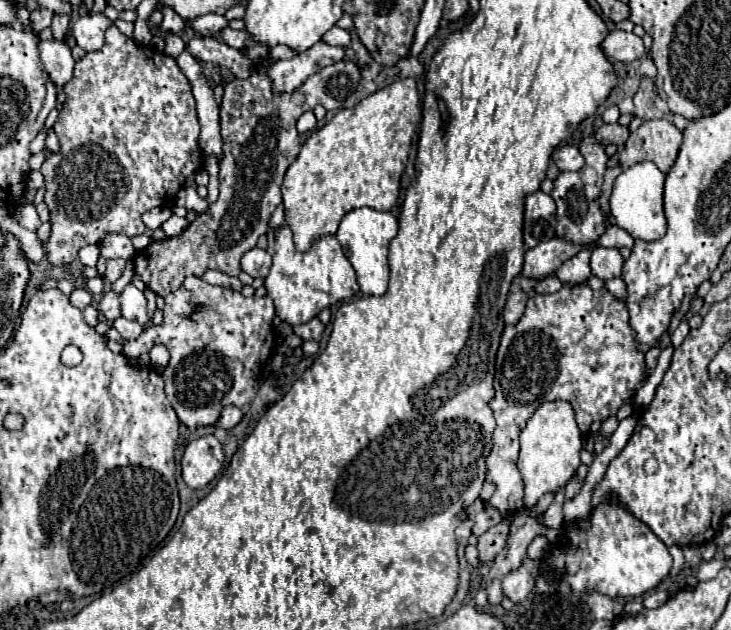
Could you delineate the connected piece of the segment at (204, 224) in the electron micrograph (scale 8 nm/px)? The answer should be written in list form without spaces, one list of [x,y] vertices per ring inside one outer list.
[[[341,60],[325,66],[293,94],[275,94],[271,82],[263,72],[253,72],[247,80],[233,80],[225,86],[221,102],[221,138],[223,160],[219,172],[219,198],[209,204],[209,210],[179,234],[165,240],[151,242],[145,250],[135,254],[135,272],[145,286],[159,296],[181,288],[187,276],[201,278],[207,270],[219,270],[229,276],[239,276],[241,258],[255,248],[257,238],[269,230],[269,218],[281,204],[281,182],[285,170],[297,160],[301,140],[297,134],[297,120],[303,112],[317,104],[337,110],[357,90],[361,70],[351,60]]]

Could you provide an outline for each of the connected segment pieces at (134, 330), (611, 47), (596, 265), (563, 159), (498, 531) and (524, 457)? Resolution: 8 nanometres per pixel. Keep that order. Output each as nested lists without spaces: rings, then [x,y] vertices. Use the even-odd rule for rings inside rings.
[[[117,318],[113,322],[113,328],[123,336],[123,340],[131,340],[131,338],[137,338],[141,332],[143,332],[143,326],[133,322],[133,320],[125,320],[125,318]]]
[[[623,30],[609,32],[601,46],[609,60],[619,60],[619,62],[633,62],[645,54],[643,40],[637,34]]]
[[[593,248],[591,256],[591,270],[593,274],[607,282],[621,274],[621,254],[617,248]]]
[[[561,146],[553,152],[553,162],[559,170],[581,170],[585,166],[585,158],[581,156],[577,146]]]
[[[501,520],[501,524],[489,528],[483,536],[479,536],[477,552],[479,552],[479,564],[489,564],[493,558],[503,550],[509,536],[509,524]]]
[[[545,402],[529,418],[527,426],[521,430],[521,454],[517,468],[525,482],[523,504],[533,508],[543,494],[555,494],[579,468],[579,452],[583,448],[581,432],[575,422],[575,412],[567,402]]]

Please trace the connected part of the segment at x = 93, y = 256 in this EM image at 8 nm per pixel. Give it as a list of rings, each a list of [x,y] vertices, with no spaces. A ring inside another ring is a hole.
[[[85,246],[85,248],[81,248],[81,252],[79,252],[79,260],[81,260],[81,264],[85,264],[85,266],[95,268],[95,266],[97,266],[97,258],[99,258],[99,246]]]

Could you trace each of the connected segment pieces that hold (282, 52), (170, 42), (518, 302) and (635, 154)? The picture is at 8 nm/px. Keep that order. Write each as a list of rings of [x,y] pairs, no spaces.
[[[277,44],[277,46],[273,46],[273,48],[269,48],[269,54],[273,56],[273,58],[293,58],[295,54],[299,54],[297,50],[293,50],[293,48],[289,48],[289,46],[285,46],[285,44]]]
[[[150,27],[153,36],[160,36],[165,40],[164,53],[173,58],[177,58],[181,52],[185,49],[185,44],[183,40],[176,34],[171,34],[168,32],[159,32],[157,27]]]
[[[515,290],[509,294],[505,310],[503,310],[503,320],[507,326],[517,324],[517,320],[523,316],[525,304],[527,304],[527,294],[523,290]]]
[[[649,120],[649,122],[643,122],[625,142],[625,148],[623,152],[619,152],[619,164],[615,168],[608,168],[604,174],[603,186],[601,186],[601,196],[599,196],[599,208],[601,212],[605,212],[605,222],[607,222],[607,228],[611,226],[611,216],[609,216],[609,194],[611,194],[612,187],[615,178],[623,171],[631,168],[633,164],[637,162],[645,162],[645,160],[651,160],[659,166],[661,172],[669,172],[677,160],[677,154],[679,154],[679,148],[681,148],[681,142],[683,142],[683,134],[681,130],[677,130],[669,120]]]

